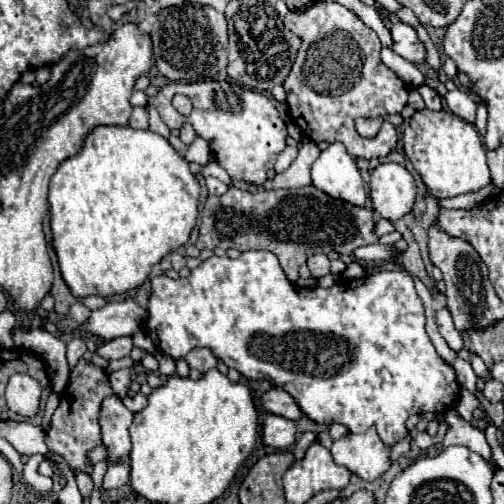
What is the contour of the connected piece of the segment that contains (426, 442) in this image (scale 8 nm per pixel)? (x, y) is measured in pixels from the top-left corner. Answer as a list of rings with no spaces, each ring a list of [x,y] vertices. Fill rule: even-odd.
[[[440,424],[440,430],[438,430],[438,434],[436,434],[436,436],[428,436],[426,432],[418,432],[418,434],[414,436],[414,442],[418,444],[418,448],[420,448],[420,450],[426,450],[426,448],[430,448],[432,444],[440,442],[440,440],[444,438],[444,434],[446,434],[446,426],[444,426],[444,424]]]

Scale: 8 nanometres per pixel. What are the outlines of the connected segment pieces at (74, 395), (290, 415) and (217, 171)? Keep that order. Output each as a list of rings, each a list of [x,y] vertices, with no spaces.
[[[80,360],[76,364],[76,368],[70,374],[66,392],[62,392],[60,396],[60,404],[56,408],[56,412],[52,414],[50,426],[44,432],[44,442],[50,448],[50,452],[58,454],[72,472],[80,470],[84,474],[92,474],[92,464],[88,460],[90,450],[94,450],[96,446],[102,444],[102,434],[100,434],[100,426],[98,426],[98,418],[100,418],[100,404],[104,398],[108,398],[112,392],[108,374],[98,368],[96,364],[92,364],[90,360]]]
[[[272,388],[272,390],[264,392],[260,398],[260,404],[266,412],[276,414],[276,416],[284,416],[288,420],[298,420],[302,416],[294,398],[282,388]]]
[[[209,162],[203,167],[201,173],[204,177],[214,176],[216,178],[219,178],[229,187],[232,187],[232,178],[229,176],[226,170],[221,168],[216,162]]]

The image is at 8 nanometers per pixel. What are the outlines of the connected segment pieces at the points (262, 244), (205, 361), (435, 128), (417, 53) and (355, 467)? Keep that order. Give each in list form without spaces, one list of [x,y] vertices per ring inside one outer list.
[[[314,186],[298,190],[264,190],[248,192],[228,188],[222,196],[208,196],[202,206],[200,236],[196,246],[204,248],[238,248],[246,250],[270,250],[278,256],[282,270],[290,282],[298,280],[298,268],[312,254],[352,254],[358,246],[376,244],[372,210],[358,208],[342,200],[334,200]]]
[[[196,348],[196,350],[192,350],[188,356],[186,356],[186,362],[188,362],[188,366],[190,368],[194,368],[194,370],[198,370],[198,372],[206,372],[206,370],[212,370],[212,368],[216,368],[216,358],[214,358],[214,354],[210,352],[210,350],[206,350],[206,348]]]
[[[428,108],[416,110],[404,126],[404,154],[410,158],[414,170],[420,174],[428,192],[436,198],[452,198],[476,192],[490,184],[490,170],[486,164],[486,150],[474,124],[450,114],[448,110],[432,112]]]
[[[394,24],[392,26],[392,50],[396,54],[400,54],[402,58],[406,58],[408,62],[414,62],[414,64],[422,64],[424,62],[424,46],[422,42],[418,40],[416,36],[416,30],[408,24]]]
[[[374,426],[364,434],[346,434],[340,440],[334,440],[332,458],[340,466],[346,466],[364,482],[380,478],[390,468],[390,446],[386,446]]]

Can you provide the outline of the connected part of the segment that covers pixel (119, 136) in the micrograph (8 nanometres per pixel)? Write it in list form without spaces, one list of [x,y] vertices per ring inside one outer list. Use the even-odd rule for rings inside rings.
[[[98,126],[94,128],[86,140],[84,140],[84,148],[80,154],[64,160],[58,168],[58,172],[52,176],[52,182],[50,182],[50,192],[48,192],[48,202],[50,202],[50,222],[52,222],[52,248],[58,256],[58,266],[60,266],[60,272],[62,272],[62,278],[64,282],[68,284],[70,292],[76,296],[76,298],[86,298],[86,296],[102,296],[102,298],[108,298],[108,296],[114,296],[114,294],[126,294],[128,290],[136,290],[140,288],[152,268],[168,254],[168,252],[174,252],[178,250],[180,246],[184,246],[190,238],[190,230],[194,228],[196,224],[196,218],[198,218],[198,196],[200,196],[200,184],[198,180],[190,174],[190,168],[188,168],[188,162],[176,154],[176,150],[168,144],[166,138],[150,132],[150,130],[134,130],[130,126]]]

